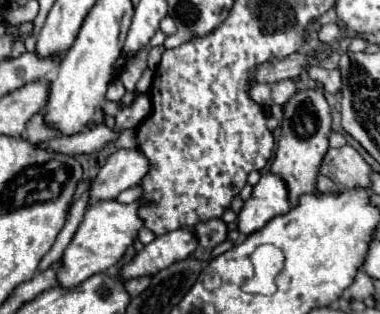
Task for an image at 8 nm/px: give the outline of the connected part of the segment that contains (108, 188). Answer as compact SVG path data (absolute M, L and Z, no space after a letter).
M119 149L101 167L97 179L91 183L91 201L115 199L121 191L139 185L149 173L151 165L141 149Z

